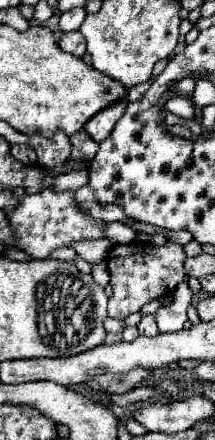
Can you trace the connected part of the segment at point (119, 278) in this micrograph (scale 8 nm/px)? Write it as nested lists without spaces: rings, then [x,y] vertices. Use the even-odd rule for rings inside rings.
[[[168,241],[162,247],[150,243],[130,243],[130,245],[114,245],[108,253],[108,271],[112,297],[108,301],[108,317],[126,319],[130,313],[136,313],[152,299],[160,299],[172,295],[176,285],[184,281],[184,247]]]

